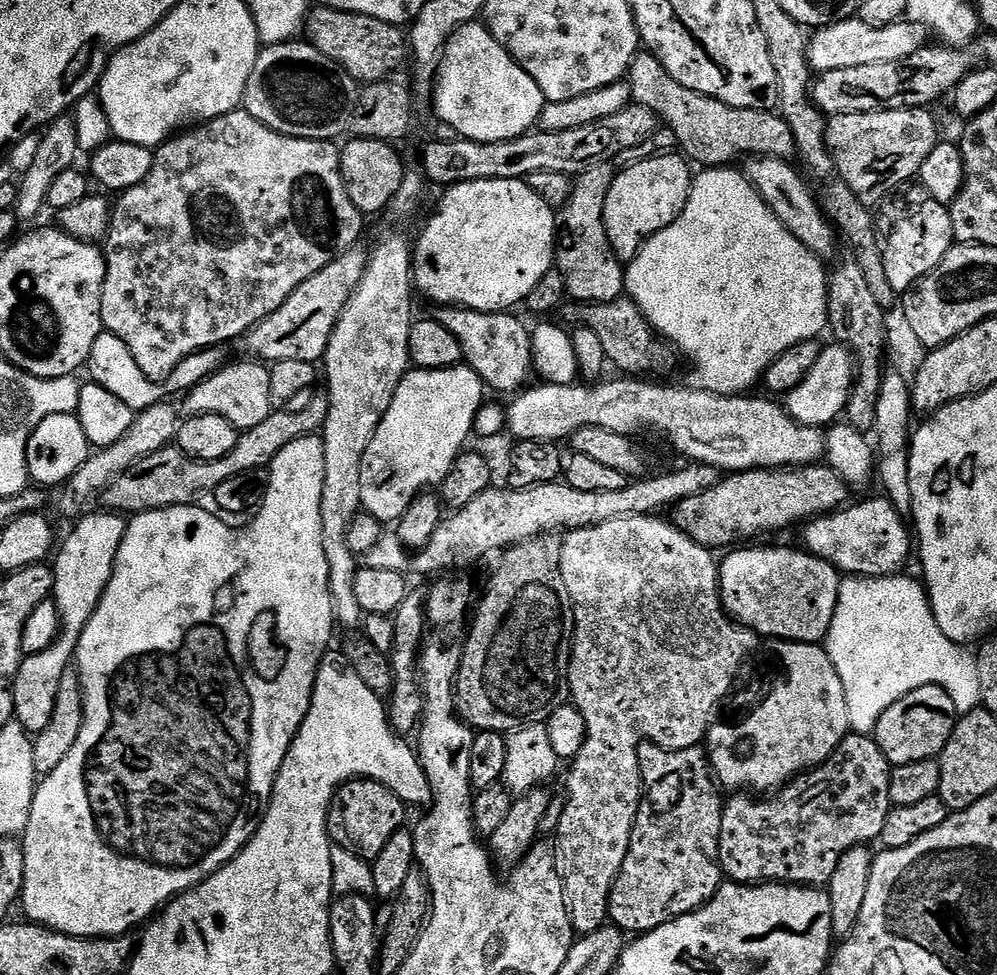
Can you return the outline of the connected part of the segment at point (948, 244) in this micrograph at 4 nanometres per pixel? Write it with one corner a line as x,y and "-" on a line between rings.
925,199
921,208
913,210
909,216
904,216
888,232
888,241
883,241
883,254
886,266
887,281
897,294
904,294
913,286
920,283
920,279
938,262
942,262
944,255
952,249
954,237
952,235
952,213
936,200

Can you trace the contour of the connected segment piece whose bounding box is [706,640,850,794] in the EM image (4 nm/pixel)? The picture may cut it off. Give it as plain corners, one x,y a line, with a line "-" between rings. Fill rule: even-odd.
788,640
788,684
780,684
780,688
776,688
776,696
772,696
772,700
768,700
768,704
764,704
764,708
760,708
760,712
756,712
756,716
752,716
752,720
748,720
748,724
744,724
744,728
728,728
728,732
724,732
724,728
709,728
706,737
706,751
708,762
712,766
712,775
723,787
725,784
726,787
732,788
728,790
751,790
756,794
768,794
773,790
783,788
788,781
796,779
800,773
826,763
830,754
834,754
836,747
849,735
850,713
846,710
846,690
842,690
842,678
838,678
838,670
834,666
834,662
830,662
827,651
820,644
799,644

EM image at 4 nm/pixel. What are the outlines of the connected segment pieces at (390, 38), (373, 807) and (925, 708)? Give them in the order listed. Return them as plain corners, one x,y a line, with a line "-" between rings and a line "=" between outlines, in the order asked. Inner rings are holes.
313,7
306,17
306,40
326,58
345,68
361,85
389,79
410,56
410,40
398,24
337,8
=
367,778
350,780
347,784
341,784
336,790
336,795
332,797
332,806
328,810
328,835
333,845
350,850
354,855
371,862
378,854
382,854
386,842
390,842
390,838
394,838
394,834
405,827
404,812
406,805
377,780
=
921,686
918,690
910,690
882,718
878,718
878,726
874,733
876,745
886,754
886,758
894,766
906,762
922,762
939,757
946,742
950,742
950,734
954,730
958,713
950,694
938,686

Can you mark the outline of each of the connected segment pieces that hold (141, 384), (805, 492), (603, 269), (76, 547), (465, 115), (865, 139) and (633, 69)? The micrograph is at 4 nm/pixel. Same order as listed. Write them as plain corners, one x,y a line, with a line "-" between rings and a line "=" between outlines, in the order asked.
102,332
95,339
94,346
91,347
91,358
88,359
87,369
90,370
91,381
114,394
116,398
122,400
134,413
149,409
150,406
163,403
167,394
186,394
198,384
201,384
207,377
210,377
218,369
224,367
229,361
228,351
223,345
216,345
215,348
206,348
200,352
190,355
174,368
170,378
163,382
146,378
146,374
138,367
138,362
127,349
126,344
116,335
=
824,462
804,464
801,468
752,468
749,472
725,475
718,482
718,486
710,486
710,490
702,490
702,494
677,501
670,514
676,527
681,528
691,540
701,544
703,548
727,549
741,542
755,541
752,540
755,536
764,536
767,532
784,532
795,524
803,525
817,516
827,516
829,512
837,511
849,503
848,492
850,493
850,485
847,481
=
609,162
590,166
573,179
572,193
566,206
556,212
555,267
566,278
566,290
573,301
582,304
614,302
625,295
625,265
617,258
606,238
606,194
614,182
618,169
=
112,510
99,511
89,511
81,515
75,525
77,528
65,538
64,545
62,540
54,556
56,581
52,596
60,611
60,636
46,650
33,656
25,656
20,662
16,681
12,684
14,718
30,734
43,730
46,722
50,722
50,714
54,714
58,682
62,682
62,674
73,663
78,638
82,638
82,630
86,630
86,622
90,622
110,582
116,565
116,555
122,546
125,517
=
473,22
459,28
448,39
440,67
436,70
430,103
436,107
437,121
454,126
457,137
474,142
506,142
533,131
539,125
546,101
542,90
538,90
538,82
534,82
518,62
514,62
502,42
490,34
485,24
=
928,108
842,114
828,120
828,151
844,181
863,204
876,206
887,192
915,177
938,142
936,120
=
647,50
637,51
628,68
626,83
633,101
646,106
646,110
654,110
663,127
674,132
679,151
693,165
723,168
745,158
773,156
776,160
791,161
796,156
794,134
779,111
726,106
726,102
689,90
678,78
670,78
666,66

